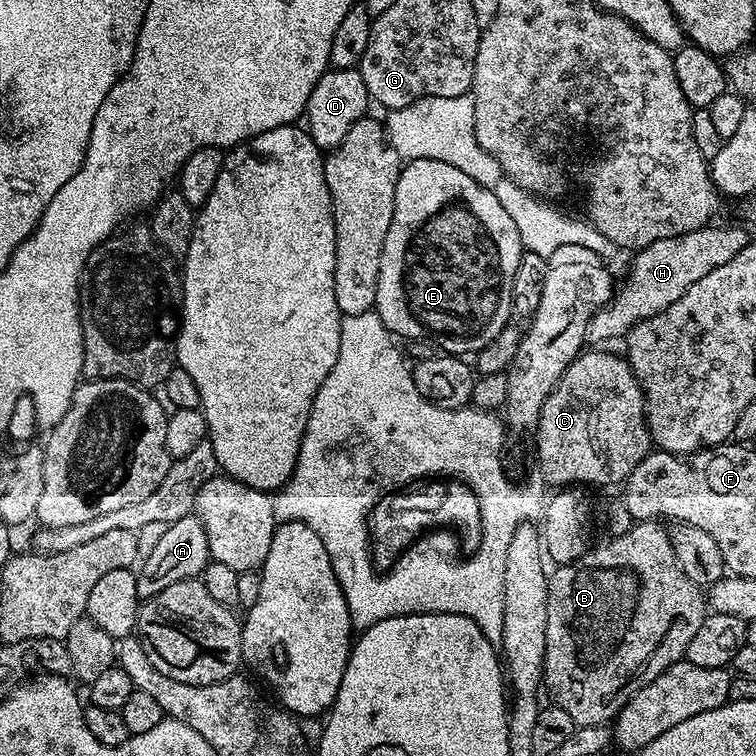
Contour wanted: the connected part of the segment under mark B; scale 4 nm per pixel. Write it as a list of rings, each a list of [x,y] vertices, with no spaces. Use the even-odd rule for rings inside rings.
[[[642,520],[633,523],[632,527],[626,531],[613,535],[613,540],[608,540],[605,544],[593,547],[584,553],[574,562],[561,564],[548,577],[548,605],[546,606],[546,654],[544,655],[544,682],[543,687],[550,695],[551,703],[557,704],[570,718],[574,718],[576,727],[585,728],[586,726],[607,725],[613,719],[613,709],[608,709],[608,700],[611,696],[616,696],[628,684],[628,679],[651,658],[656,652],[656,647],[664,640],[664,635],[675,626],[676,620],[692,620],[696,622],[705,615],[706,596],[702,591],[701,585],[696,584],[682,570],[678,558],[674,554],[674,546],[668,537],[668,528],[663,523],[656,520]]]

